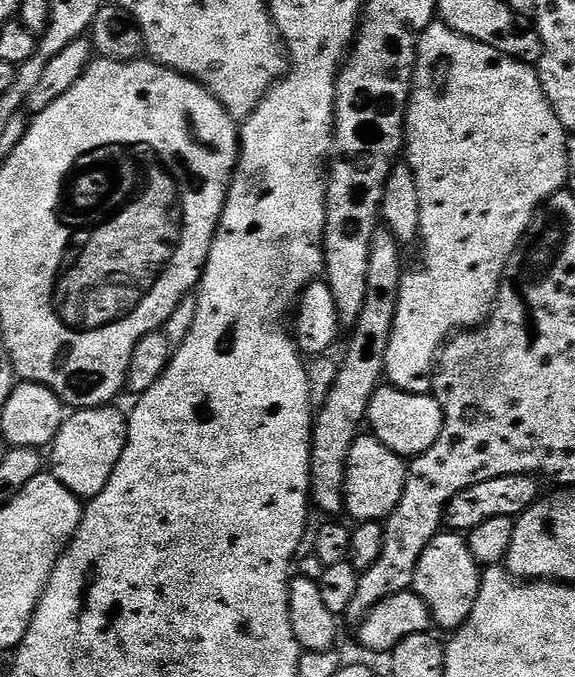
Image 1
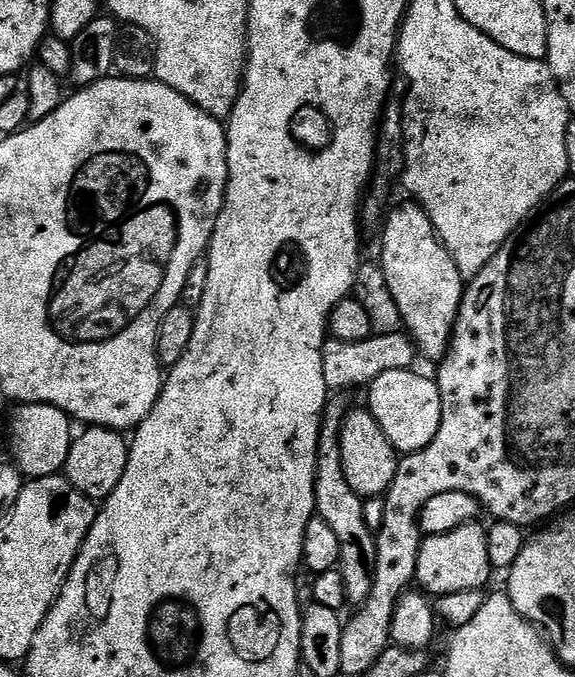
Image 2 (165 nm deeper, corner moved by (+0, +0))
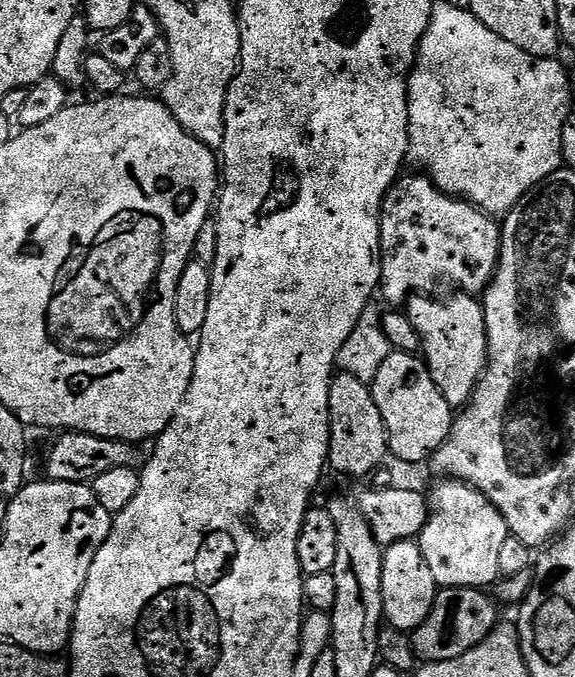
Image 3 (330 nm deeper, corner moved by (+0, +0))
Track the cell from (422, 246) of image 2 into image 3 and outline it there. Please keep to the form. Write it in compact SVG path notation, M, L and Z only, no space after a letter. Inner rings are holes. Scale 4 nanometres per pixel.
M413 294L408 297L406 311L414 330L420 335L422 359L428 365L430 378L442 390L442 398L453 410L460 410L471 401L472 391L488 366L488 335L483 303L472 294L452 294L445 300L435 300L432 294Z

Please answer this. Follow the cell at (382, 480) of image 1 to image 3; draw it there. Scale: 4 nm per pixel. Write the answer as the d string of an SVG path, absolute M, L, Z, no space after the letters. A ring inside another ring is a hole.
M343 371L333 375L328 409L332 411L332 429L328 447L328 464L331 471L333 468L344 476L371 477L390 455L388 431L382 422L378 402L374 402L371 387Z

